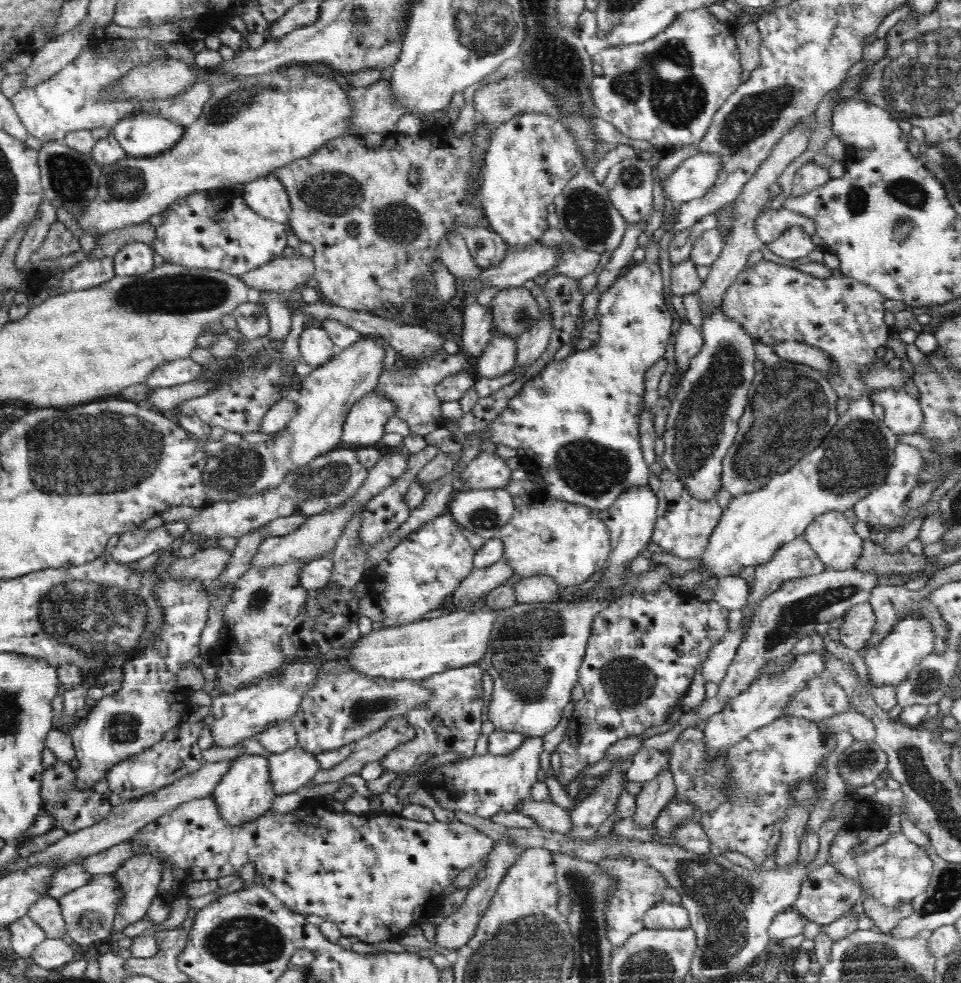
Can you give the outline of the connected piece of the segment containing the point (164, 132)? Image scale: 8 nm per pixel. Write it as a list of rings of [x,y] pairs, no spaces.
[[[144,113],[118,122],[113,136],[124,147],[127,156],[142,158],[170,150],[183,138],[184,132],[185,128],[174,121]]]

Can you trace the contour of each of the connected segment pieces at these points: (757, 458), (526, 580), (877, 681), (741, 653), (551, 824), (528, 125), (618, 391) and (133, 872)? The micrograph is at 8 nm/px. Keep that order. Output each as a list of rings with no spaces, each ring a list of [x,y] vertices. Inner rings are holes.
[[[780,360],[780,362],[774,364],[774,366],[768,366],[765,367],[764,370],[760,370],[760,372],[755,372],[755,378],[752,383],[750,391],[751,401],[749,402],[743,416],[740,417],[738,424],[739,431],[737,432],[734,444],[731,446],[731,449],[728,450],[728,454],[726,454],[723,462],[723,475],[721,481],[723,482],[723,488],[732,497],[746,494],[749,491],[758,490],[758,488],[764,486],[768,480],[772,479],[773,475],[783,474],[785,471],[788,471],[790,467],[792,467],[796,462],[799,462],[805,455],[809,455],[816,447],[819,447],[820,443],[824,438],[826,438],[826,435],[830,434],[832,428],[834,428],[836,423],[839,421],[838,410],[836,410],[839,397],[838,393],[836,393],[836,388],[834,388],[832,382],[827,379],[827,376],[806,364]]]
[[[519,577],[514,583],[514,597],[518,604],[536,602],[555,602],[558,600],[560,586],[552,577]]]
[[[909,614],[904,620],[898,622],[887,636],[875,647],[868,649],[862,657],[868,668],[873,689],[880,689],[883,686],[892,686],[895,689],[917,664],[920,664],[928,654],[932,654],[934,639],[932,625],[926,619]]]
[[[827,569],[820,574],[788,580],[776,592],[764,596],[758,607],[753,610],[745,639],[737,648],[726,676],[719,682],[718,694],[706,698],[698,706],[698,720],[706,721],[712,715],[718,714],[731,698],[742,694],[751,685],[752,678],[756,678],[756,672],[768,662],[768,658],[792,653],[795,642],[814,631],[816,624],[840,618],[846,615],[850,608],[864,604],[876,588],[876,582],[878,575],[873,570]]]
[[[532,798],[524,800],[522,806],[518,807],[522,815],[532,817],[538,821],[539,827],[558,833],[569,834],[574,830],[574,821],[570,813],[554,802],[535,802]]]
[[[522,110],[517,111],[516,114],[512,114],[512,118],[506,118],[504,122],[498,122],[495,130],[492,131],[491,142],[485,156],[485,171],[481,186],[481,202],[483,203],[485,210],[487,226],[489,229],[497,232],[509,246],[526,246],[533,243],[536,241],[536,238],[540,238],[540,234],[542,234],[544,228],[548,226],[548,206],[551,203],[554,203],[554,198],[564,190],[564,186],[568,184],[568,181],[573,176],[576,176],[576,173],[578,173],[579,170],[582,170],[582,167],[584,167],[584,160],[581,160],[580,151],[576,149],[576,141],[572,141],[572,138],[569,137],[568,130],[566,130],[554,116],[550,117],[543,111]]]
[[[658,259],[653,262],[640,261],[629,266],[627,272],[613,280],[608,287],[600,292],[596,304],[595,317],[599,323],[600,340],[589,350],[574,351],[567,358],[562,358],[560,362],[552,360],[540,374],[530,378],[524,384],[523,388],[508,402],[508,406],[502,410],[492,422],[484,428],[483,432],[488,433],[488,440],[494,444],[504,444],[517,450],[517,457],[520,460],[521,468],[527,473],[538,475],[544,480],[544,491],[551,497],[564,500],[577,505],[584,505],[588,508],[600,511],[610,508],[614,501],[626,489],[632,489],[648,484],[650,480],[650,470],[648,464],[644,461],[642,449],[640,448],[640,433],[636,425],[636,414],[641,412],[644,404],[645,394],[645,373],[655,364],[665,358],[666,346],[670,338],[670,332],[673,325],[672,316],[668,307],[664,303],[664,294],[662,294],[662,272]]]
[[[138,855],[124,862],[124,865],[113,873],[124,889],[124,898],[118,904],[117,915],[113,922],[113,930],[116,930],[116,934],[146,916],[152,900],[159,896],[160,884],[164,880],[164,870],[166,867],[160,859],[152,855]]]

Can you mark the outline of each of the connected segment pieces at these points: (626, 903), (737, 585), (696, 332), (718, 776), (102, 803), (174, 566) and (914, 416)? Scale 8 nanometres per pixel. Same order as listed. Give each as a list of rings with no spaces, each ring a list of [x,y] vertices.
[[[622,858],[622,860],[600,862],[596,866],[612,879],[616,879],[615,893],[607,900],[605,919],[608,939],[613,947],[620,950],[633,934],[645,927],[643,918],[646,911],[650,910],[654,903],[664,900],[668,883],[655,869],[642,860]]]
[[[738,575],[721,577],[713,588],[714,601],[725,610],[740,610],[747,605],[749,588],[746,579]]]
[[[680,318],[681,326],[678,329],[675,345],[675,360],[681,374],[687,372],[690,362],[703,348],[703,333],[700,328],[692,326],[687,318]]]
[[[696,725],[686,728],[670,748],[670,769],[677,788],[675,796],[680,801],[690,801],[690,803],[698,805],[702,813],[714,811],[724,799],[724,790],[704,790],[704,788],[720,788],[720,782],[724,782],[724,774],[728,774],[728,770],[724,770],[727,755],[724,755],[724,758],[720,760],[722,764],[713,762],[711,765],[706,765],[704,754],[706,754],[704,731],[699,730]]]
[[[57,758],[51,767],[45,767],[43,772],[41,794],[43,795],[43,808],[56,817],[56,828],[66,830],[68,834],[90,828],[101,822],[113,810],[111,802],[93,788],[83,792],[72,789],[72,780],[76,778],[76,770],[70,764]]]
[[[209,544],[190,561],[173,561],[168,569],[174,571],[175,574],[199,575],[199,578],[209,583],[210,580],[219,578],[221,572],[226,570],[230,557],[233,557],[233,551],[211,548]]]
[[[877,390],[870,394],[873,405],[879,405],[885,415],[884,422],[896,433],[922,434],[923,408],[920,402],[905,390]]]

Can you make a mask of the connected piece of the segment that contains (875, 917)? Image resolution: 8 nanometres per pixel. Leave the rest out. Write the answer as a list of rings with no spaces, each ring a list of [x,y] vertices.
[[[873,896],[866,897],[863,905],[866,916],[875,922],[874,926],[888,934],[898,926],[902,919],[912,916],[914,910],[912,902],[900,902],[898,906],[886,906]]]

